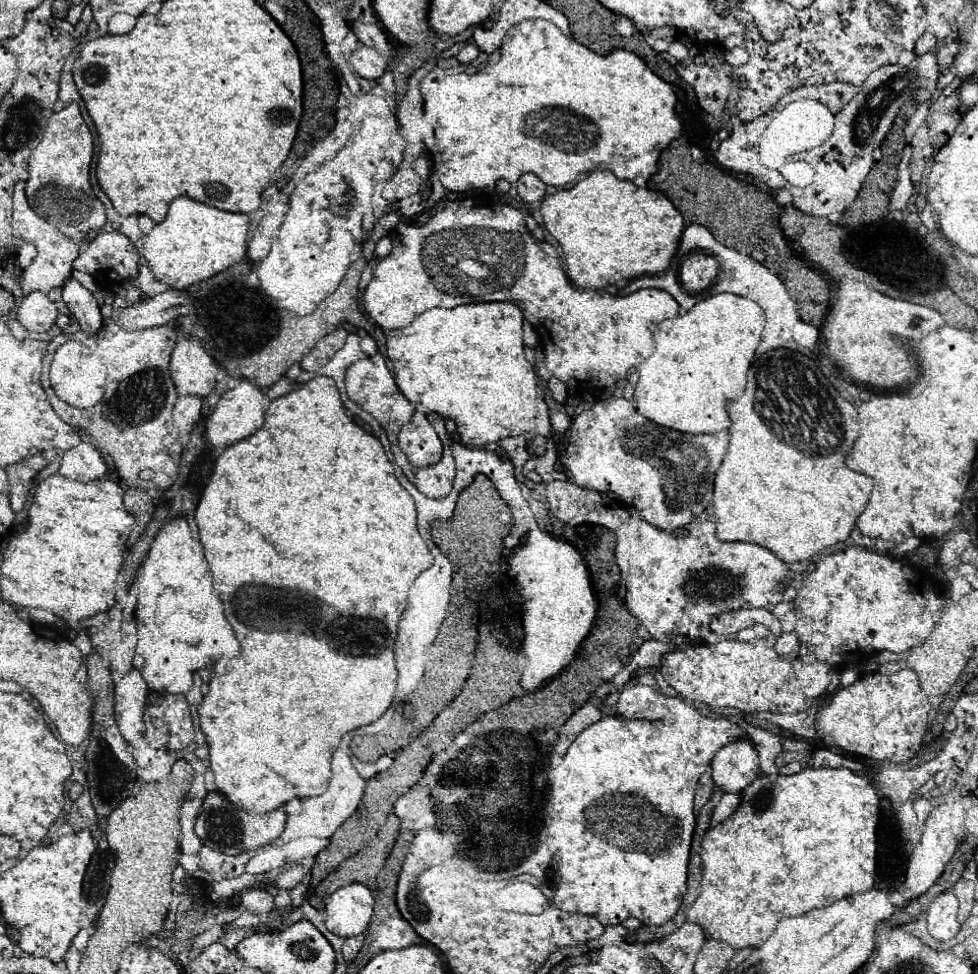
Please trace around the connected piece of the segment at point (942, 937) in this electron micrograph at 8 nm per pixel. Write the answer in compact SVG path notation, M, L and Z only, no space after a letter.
M952 892L940 894L926 912L926 920L928 920L928 930L936 940L940 942L952 940L960 930L958 898Z

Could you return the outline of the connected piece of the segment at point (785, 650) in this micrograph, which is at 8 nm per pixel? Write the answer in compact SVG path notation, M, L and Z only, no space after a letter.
M784 632L778 636L776 644L774 644L776 652L782 654L782 656L788 656L788 658L798 658L800 654L800 640L794 632Z

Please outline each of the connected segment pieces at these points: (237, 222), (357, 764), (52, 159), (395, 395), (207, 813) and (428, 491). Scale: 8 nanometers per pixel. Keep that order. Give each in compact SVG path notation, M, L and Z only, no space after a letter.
M180 196L170 204L168 216L164 222L154 224L154 228L144 236L142 254L148 266L154 272L154 278L178 288L186 290L200 280L206 280L234 262L240 262L244 256L248 230L248 216L236 212L224 212L206 204L200 204L192 198Z
M352 756L352 764L354 764L354 768L358 770L358 774L360 774L364 780L370 780L370 778L376 774L376 768L374 768L374 764L360 762L360 760L358 760L358 758L354 758L354 756Z
M76 102L66 104L60 112L52 114L48 128L44 132L44 138L40 140L40 144L32 150L30 156L30 166L28 166L28 182L26 182L26 196L30 206L54 228L58 228L62 234L70 236L72 240L80 240L82 234L86 234L90 228L100 228L106 222L106 212L104 206L98 198L92 198L90 192L90 184L86 180L86 172L90 168L94 154L93 137L82 116L80 116L80 108Z
M378 352L374 356L366 358L366 360L360 360L360 362L352 364L346 370L346 394L352 402L356 402L362 410L370 412L384 426L384 430L388 434L388 440L394 446L394 456L398 456L398 462L400 462L402 456L400 456L400 450L398 450L398 432L404 426L404 422L408 422L412 418L414 406L398 390L394 374L388 370L386 360Z
M212 790L206 794L206 798L202 800L200 814L204 814L204 826L206 826L204 844L218 848L218 850L230 850L230 854L254 850L264 844L270 844L272 840L276 840L282 834L284 822L286 822L286 812L282 812L280 808L272 812L264 812L264 814L252 814L244 808L230 804L228 798L220 794L218 790Z
M444 446L444 452L436 464L430 464L426 468L410 468L412 470L412 484L416 490L430 498L444 498L450 494L454 484L454 458Z

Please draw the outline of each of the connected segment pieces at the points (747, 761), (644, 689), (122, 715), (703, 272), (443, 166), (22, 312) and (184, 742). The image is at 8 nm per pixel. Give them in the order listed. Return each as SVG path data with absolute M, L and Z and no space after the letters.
M744 738L720 748L712 758L710 768L716 788L720 788L722 792L740 794L754 778L754 772L758 772L754 744Z
M644 684L628 686L618 700L618 714L624 718L636 718L636 720L662 720L666 714L664 696Z
M130 670L116 680L114 688L114 718L122 736L128 740L130 748L144 748L144 700L148 694L148 684L138 670Z
M694 252L680 270L680 280L684 282L686 290L690 292L700 292L704 290L718 274L718 264L716 258L704 252Z
M524 20L516 26L512 26L502 42L500 48L500 62L494 66L488 66L484 72L467 74L472 68L470 66L459 65L457 67L443 69L435 66L432 71L426 75L420 84L420 91L424 98L424 126L421 137L428 153L433 160L434 172L440 176L440 182L446 190L452 192L465 193L472 188L494 188L496 180L504 178L508 182L516 182L522 174L532 172L536 174L546 186L562 188L564 184L570 184L576 180L576 174L586 172L586 170L608 170L612 172L618 180L634 180L636 176L652 176L658 170L658 158L662 150L680 137L682 133L682 123L675 112L675 106L678 101L676 89L671 84L666 84L660 80L634 52L628 50L614 50L608 56L594 54L586 46L578 44L572 38L566 38L552 22L548 20Z
M30 292L18 308L18 320L32 332L46 332L56 324L58 310L44 292Z
M184 700L172 702L164 714L164 722L168 726L168 736L170 736L166 748L170 752L186 750L194 740L194 728L188 714L188 702Z

